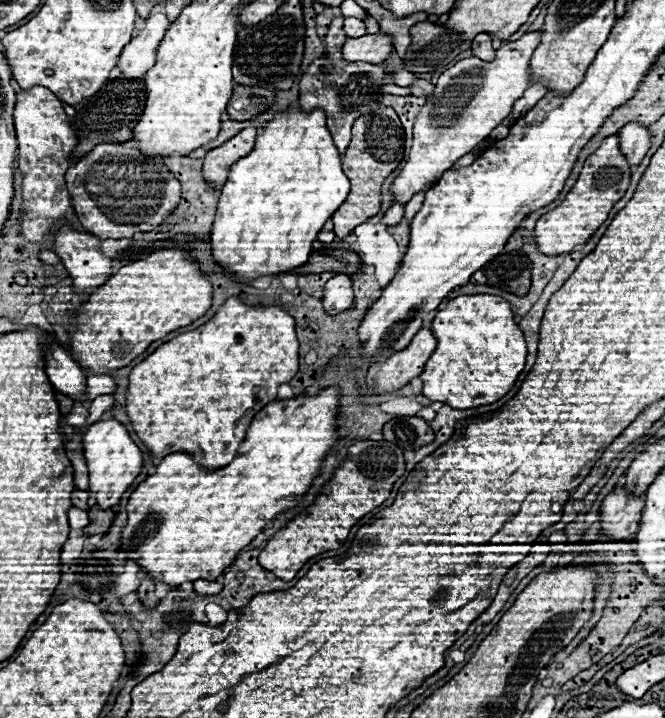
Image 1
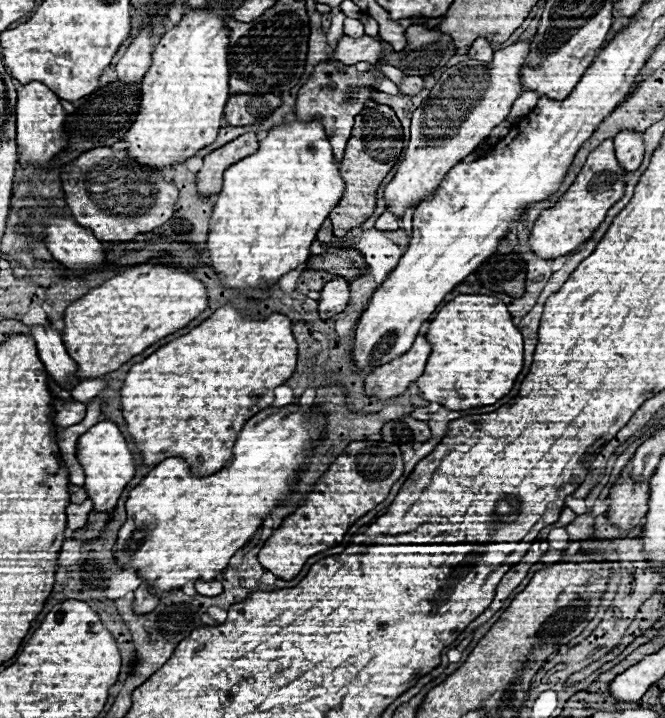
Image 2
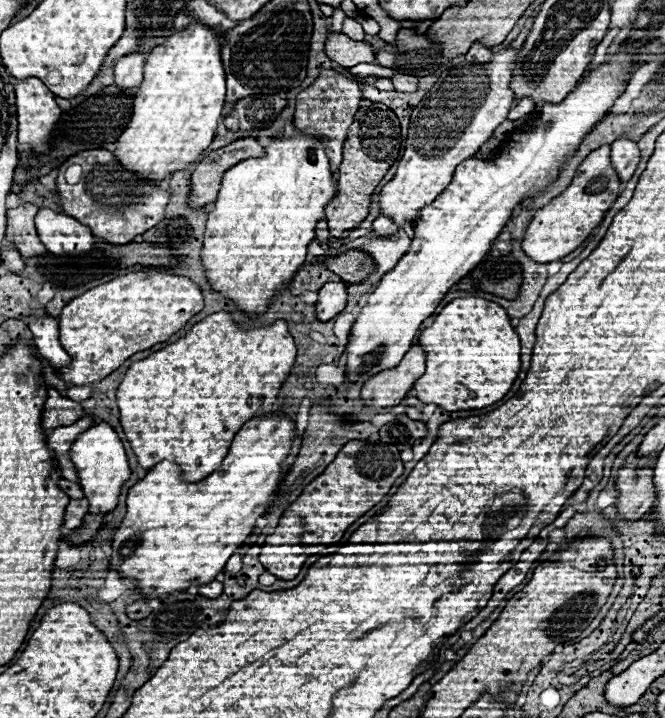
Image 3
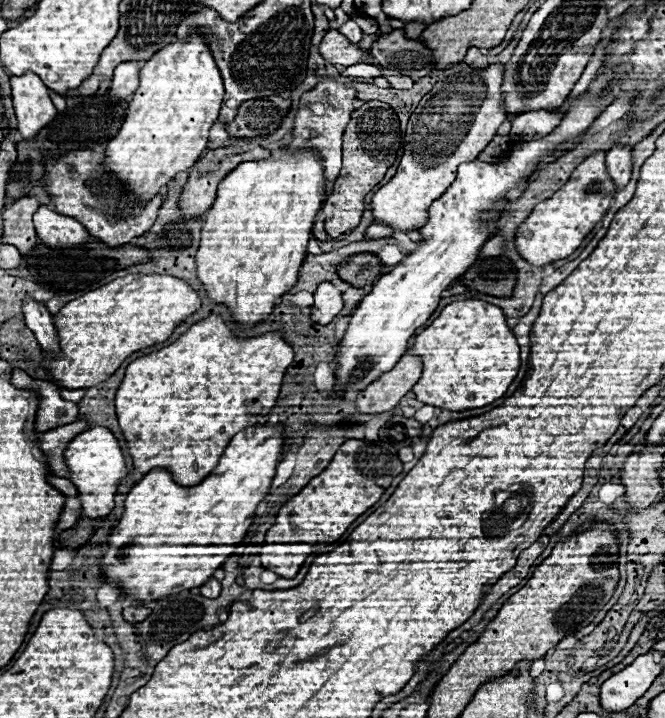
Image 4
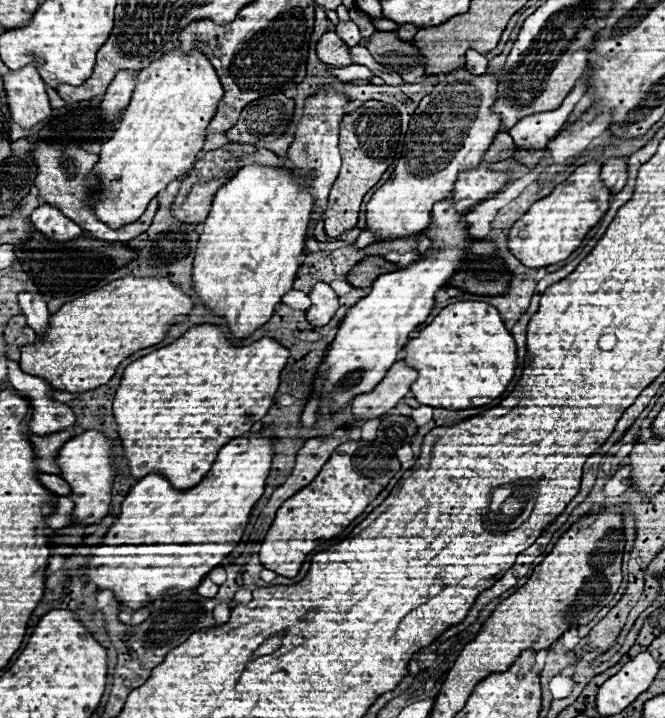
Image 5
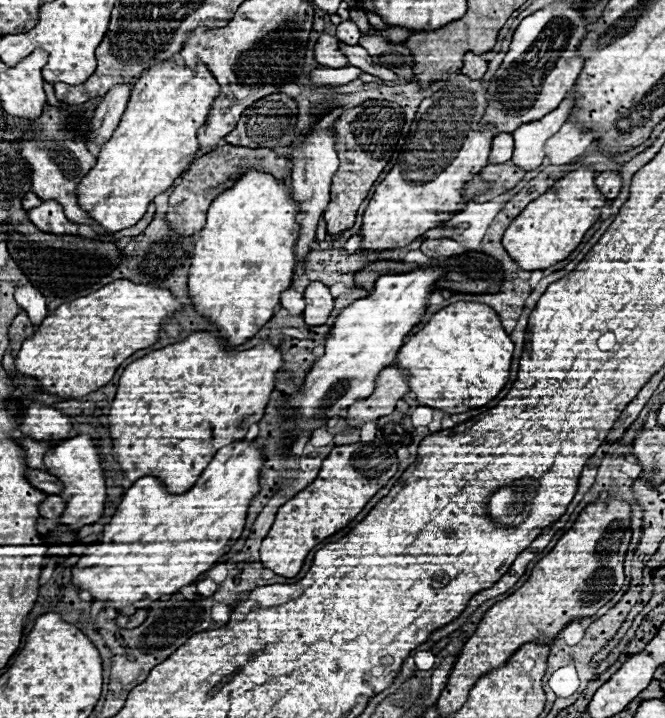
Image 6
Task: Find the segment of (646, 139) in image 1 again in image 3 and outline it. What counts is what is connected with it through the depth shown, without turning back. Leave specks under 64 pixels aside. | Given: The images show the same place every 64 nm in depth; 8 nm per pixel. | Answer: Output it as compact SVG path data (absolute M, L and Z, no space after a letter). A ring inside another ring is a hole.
M618 138L612 142L612 164L616 164L616 172L620 172L620 180L628 180L632 172L638 168L640 148L638 142L628 138Z

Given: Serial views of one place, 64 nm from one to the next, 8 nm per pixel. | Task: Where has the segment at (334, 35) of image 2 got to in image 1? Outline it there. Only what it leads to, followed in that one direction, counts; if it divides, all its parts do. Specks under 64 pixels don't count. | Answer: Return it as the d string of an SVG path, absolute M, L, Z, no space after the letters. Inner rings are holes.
M336 16L326 34L326 52L322 58L314 60L300 80L300 108L324 108L326 124L334 138L334 144L344 152L350 144L350 128L356 118L372 114L382 96L382 86L390 82L390 72L380 64L348 62L342 58L342 46L346 34L342 30L344 16Z

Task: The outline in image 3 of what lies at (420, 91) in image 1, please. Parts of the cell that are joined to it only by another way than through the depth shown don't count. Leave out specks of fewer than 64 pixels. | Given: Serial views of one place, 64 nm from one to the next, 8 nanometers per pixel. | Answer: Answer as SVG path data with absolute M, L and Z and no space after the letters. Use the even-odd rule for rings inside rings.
M396 74L392 80L394 80L394 88L398 92L416 92L418 90L418 78L414 78L414 76Z

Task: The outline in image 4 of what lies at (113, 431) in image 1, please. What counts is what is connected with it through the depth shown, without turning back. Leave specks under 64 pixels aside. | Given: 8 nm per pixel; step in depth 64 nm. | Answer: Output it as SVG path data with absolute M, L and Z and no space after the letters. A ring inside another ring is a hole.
M94 426L78 434L64 452L66 464L70 468L70 480L80 488L82 510L86 518L108 516L114 508L114 496L118 492L118 482L128 474L122 448L116 436L106 426Z

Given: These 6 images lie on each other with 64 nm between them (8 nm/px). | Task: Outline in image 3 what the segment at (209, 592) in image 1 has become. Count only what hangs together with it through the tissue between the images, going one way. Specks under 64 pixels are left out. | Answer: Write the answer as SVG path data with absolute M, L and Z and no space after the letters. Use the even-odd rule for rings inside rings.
M214 580L212 584L202 584L202 586L198 586L198 592L206 598L218 598L222 594L222 582Z

